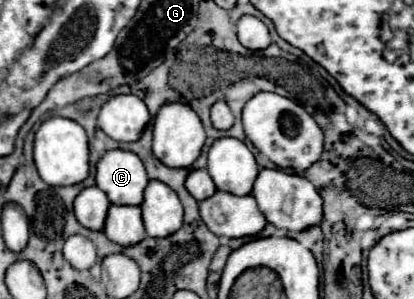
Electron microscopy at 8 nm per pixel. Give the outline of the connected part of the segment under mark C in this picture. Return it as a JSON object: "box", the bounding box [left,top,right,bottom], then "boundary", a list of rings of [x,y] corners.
{"box":[95,150,147,204],"boundary":[[[109,150],[97,162],[95,184],[113,204],[141,204],[147,182],[143,162],[129,150]]]}

